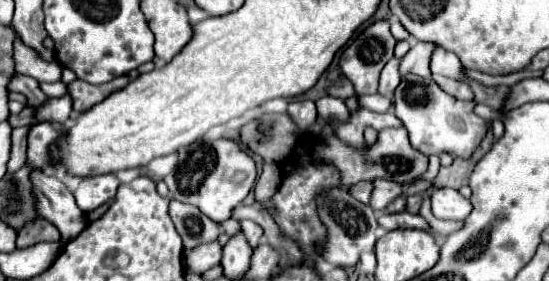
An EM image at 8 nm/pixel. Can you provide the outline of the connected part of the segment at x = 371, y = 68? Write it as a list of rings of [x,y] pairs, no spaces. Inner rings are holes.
[[[389,22],[371,24],[341,54],[341,72],[353,82],[357,94],[375,94],[383,66],[393,58],[397,40],[389,32]]]

